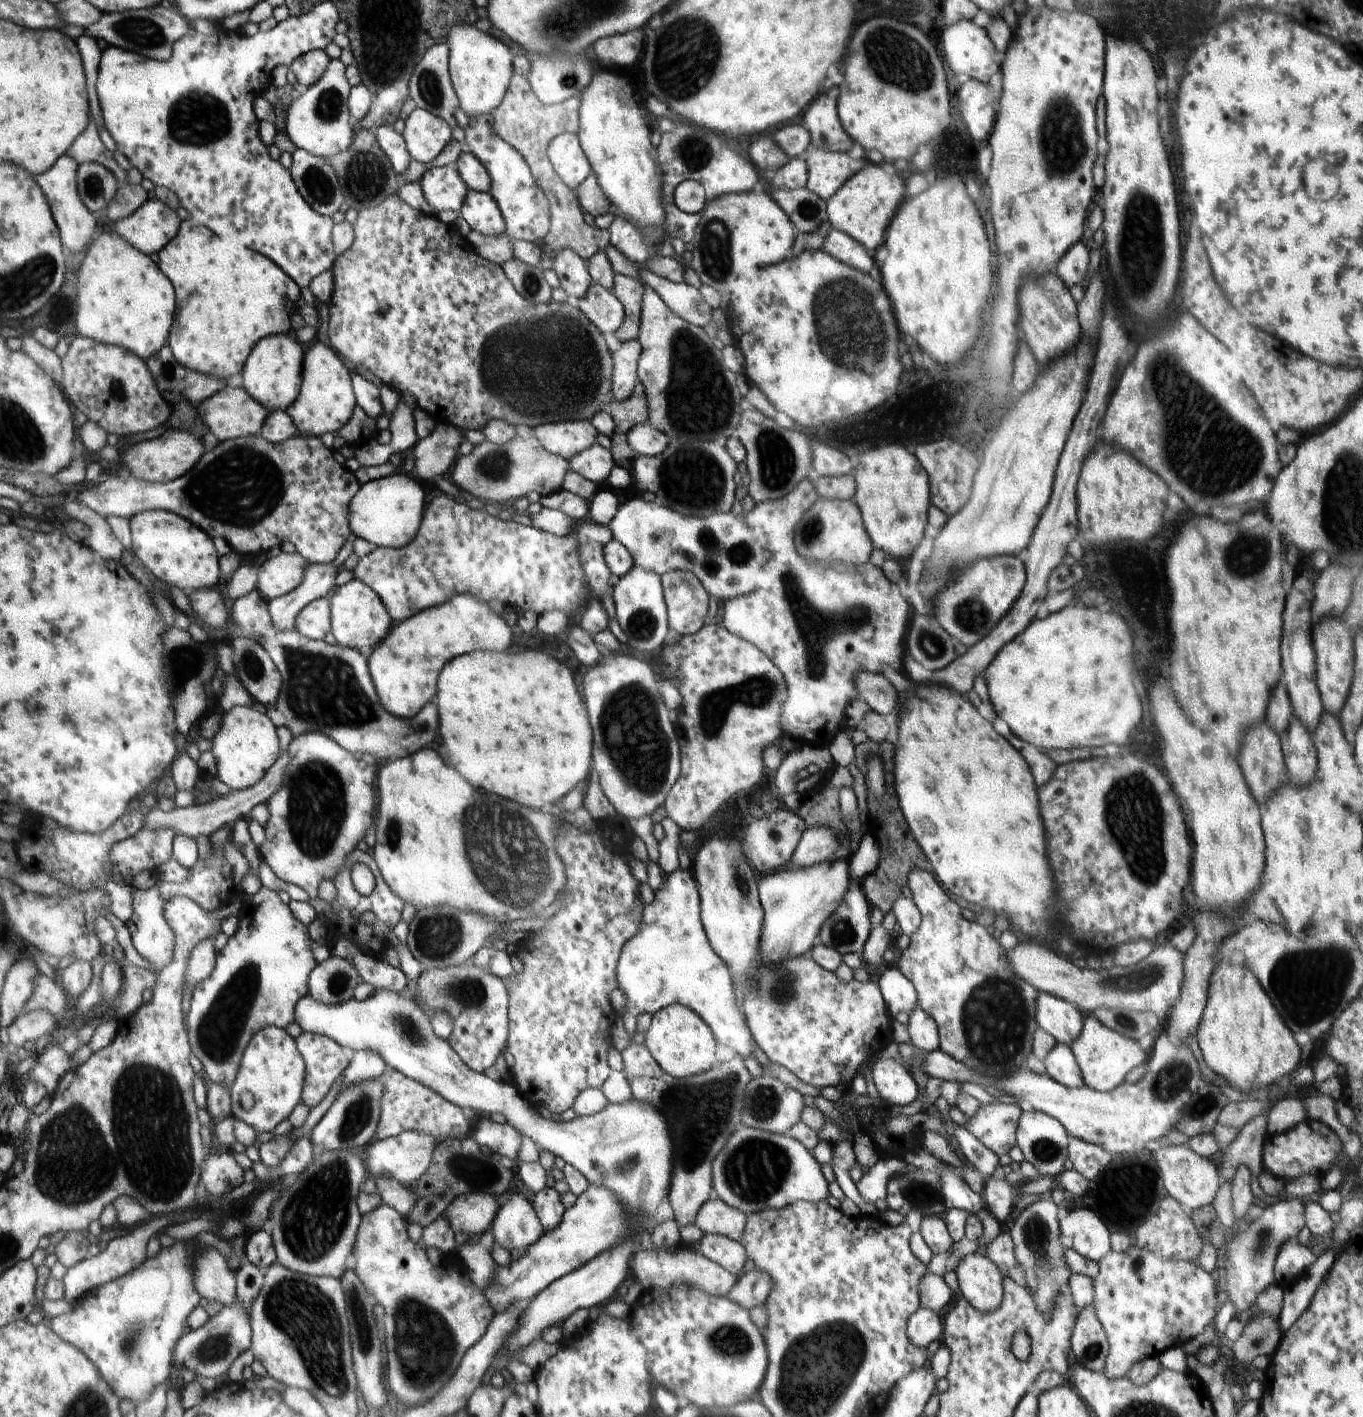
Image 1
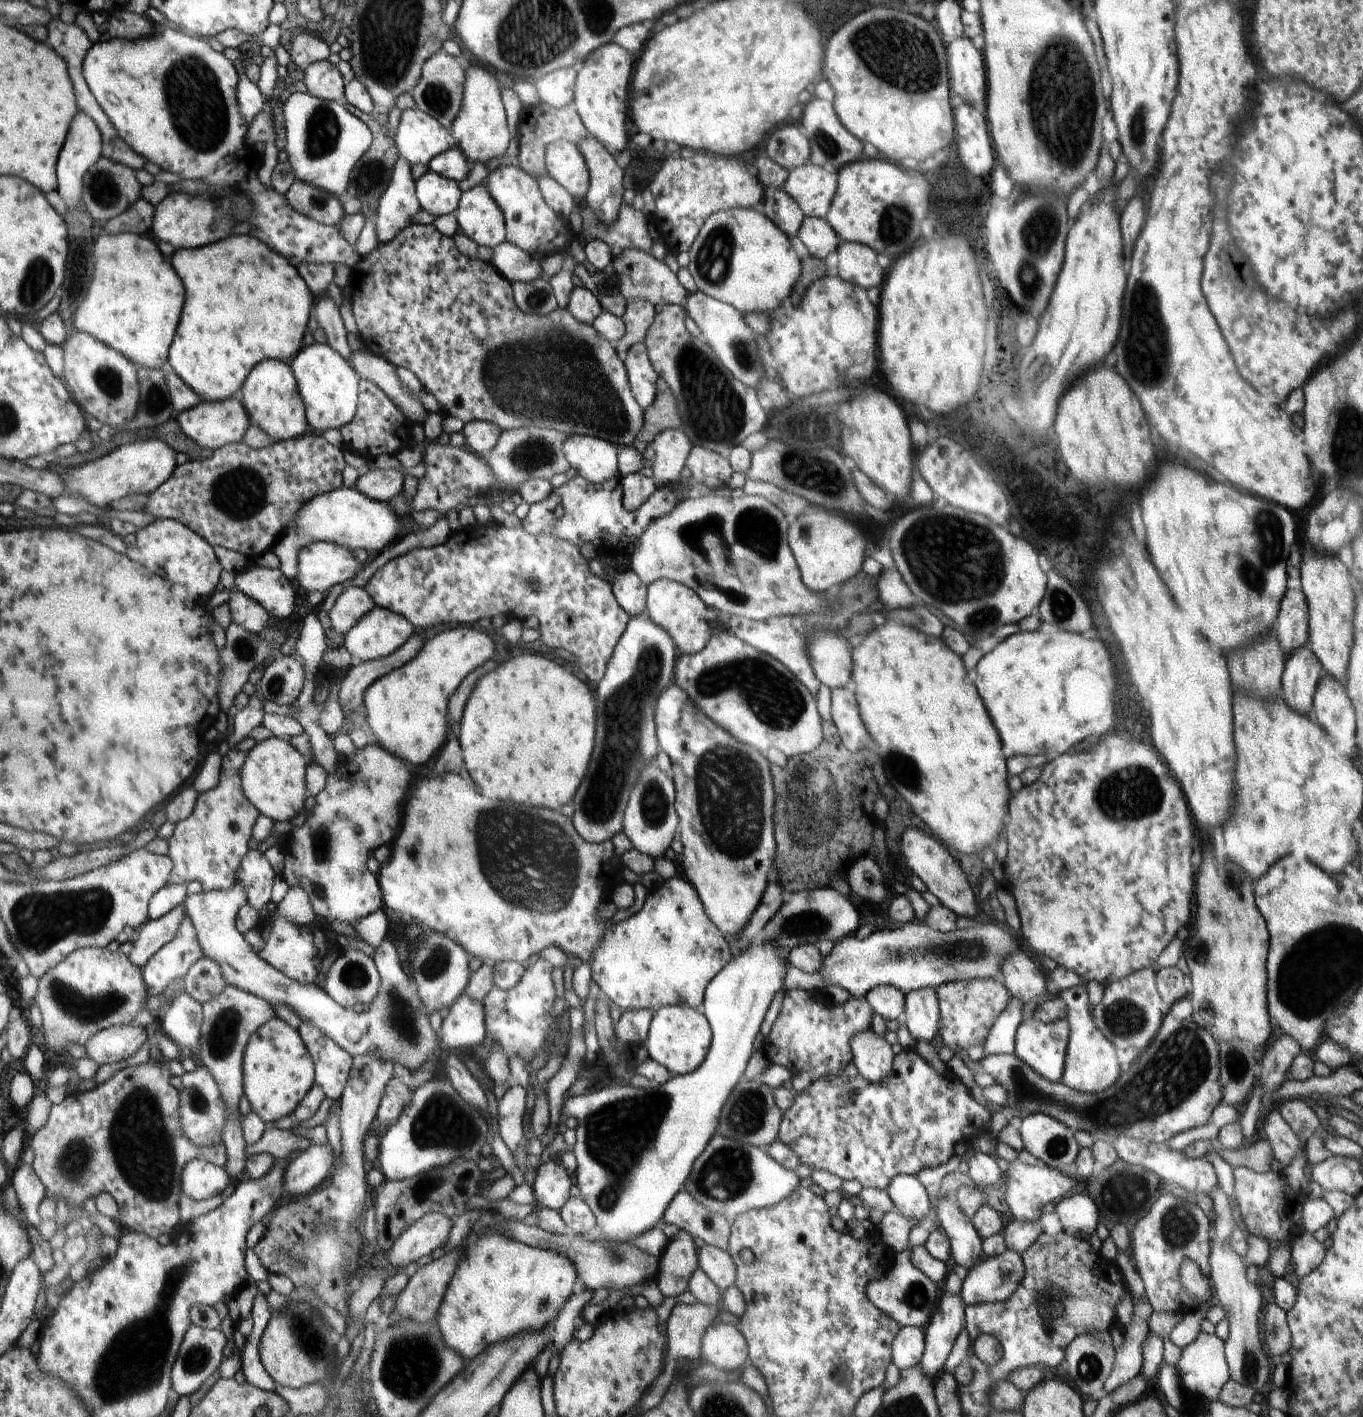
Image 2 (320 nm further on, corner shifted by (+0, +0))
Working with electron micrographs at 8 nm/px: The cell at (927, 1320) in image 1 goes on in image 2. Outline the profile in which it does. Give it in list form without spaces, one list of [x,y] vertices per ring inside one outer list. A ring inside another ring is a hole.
[[[903,1327],[895,1336],[891,1348],[891,1360],[902,1370],[915,1367],[926,1350],[926,1332],[916,1327]]]

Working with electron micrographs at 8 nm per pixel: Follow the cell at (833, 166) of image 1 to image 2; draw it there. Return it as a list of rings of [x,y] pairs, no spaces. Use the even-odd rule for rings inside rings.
[[[805,164],[790,171],[782,190],[802,209],[806,217],[825,219],[838,194],[839,173],[815,164]]]

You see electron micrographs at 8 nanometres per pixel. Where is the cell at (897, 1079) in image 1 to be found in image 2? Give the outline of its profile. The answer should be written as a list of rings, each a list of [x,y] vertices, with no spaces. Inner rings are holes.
[[[864,1029],[863,1031],[857,1032],[850,1043],[851,1053],[854,1057],[851,1061],[857,1068],[860,1076],[863,1076],[869,1081],[879,1081],[890,1072],[895,1054],[892,1045],[886,1041],[885,1037],[878,1035],[872,1029]]]

